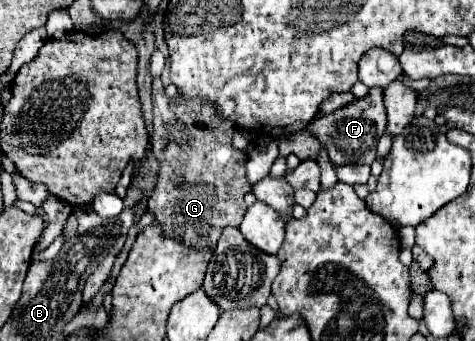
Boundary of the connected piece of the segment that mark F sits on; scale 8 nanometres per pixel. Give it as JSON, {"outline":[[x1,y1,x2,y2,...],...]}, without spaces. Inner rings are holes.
{"outline":[[371,88,365,98,355,100,331,114,319,114,311,126,307,126,307,132,317,138,329,154,329,160,337,166,343,164,371,164,375,160,377,142,385,132,385,106,383,106,383,90]]}

